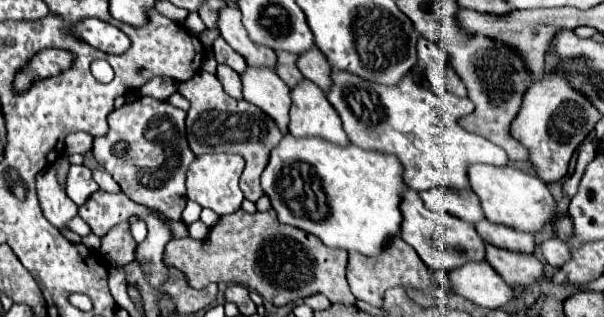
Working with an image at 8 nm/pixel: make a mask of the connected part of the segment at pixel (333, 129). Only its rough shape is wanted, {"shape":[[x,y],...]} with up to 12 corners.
{"shape":[[315,83],[291,89],[289,133],[349,145],[341,117]]}

